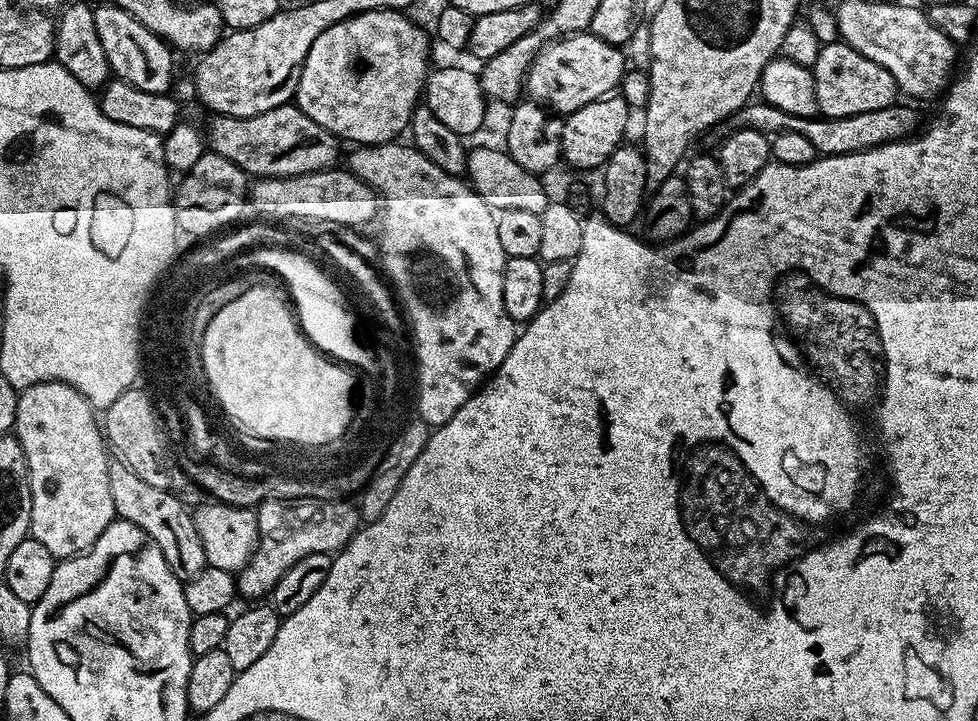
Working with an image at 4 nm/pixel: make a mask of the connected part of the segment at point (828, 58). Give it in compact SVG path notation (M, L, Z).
M843 42L823 45L810 69L817 88L819 115L830 120L882 110L898 96L894 78L886 69Z

